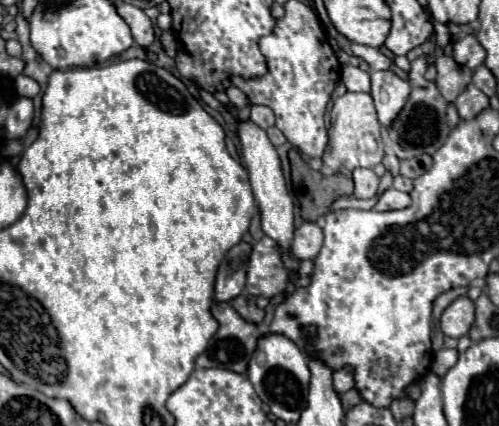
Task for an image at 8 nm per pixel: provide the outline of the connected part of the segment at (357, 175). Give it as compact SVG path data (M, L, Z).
M356 168L356 170L352 172L352 180L354 180L352 198L372 198L372 196L376 196L380 178L378 178L372 170Z

